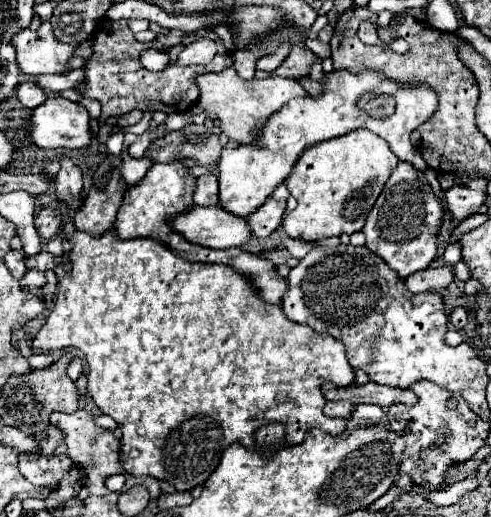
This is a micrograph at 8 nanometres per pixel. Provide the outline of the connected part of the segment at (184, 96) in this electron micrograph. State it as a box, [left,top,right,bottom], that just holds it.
[79,19,233,123]

